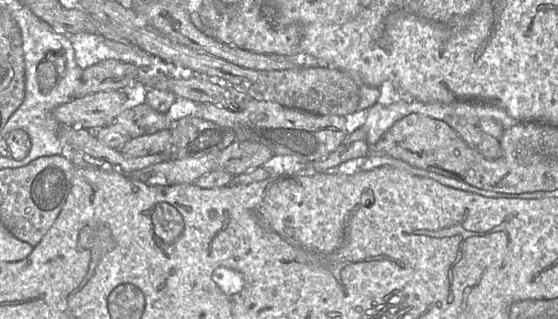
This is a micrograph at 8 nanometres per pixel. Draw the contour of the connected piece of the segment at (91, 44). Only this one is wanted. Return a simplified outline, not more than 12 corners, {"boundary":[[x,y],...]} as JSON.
{"boundary":[[97,34],[68,36],[84,71],[105,60],[149,66],[167,77],[191,72],[130,43]]}

